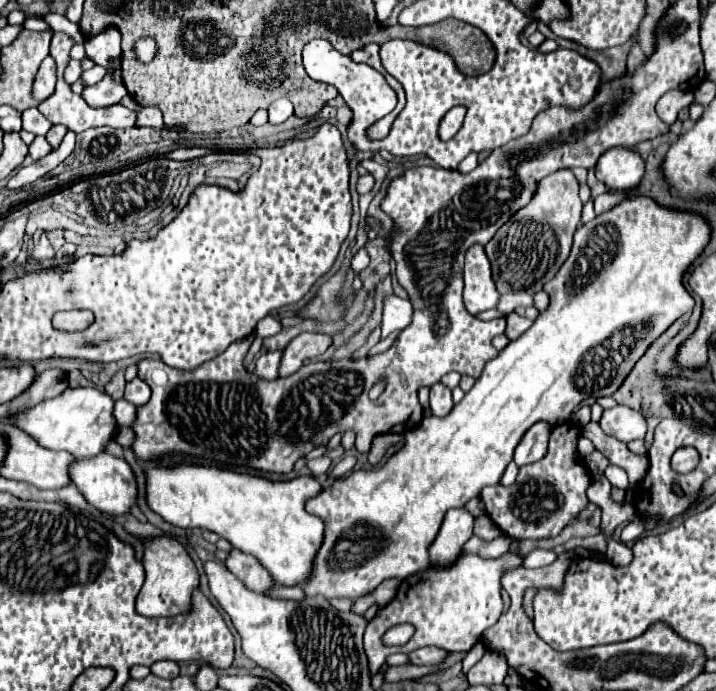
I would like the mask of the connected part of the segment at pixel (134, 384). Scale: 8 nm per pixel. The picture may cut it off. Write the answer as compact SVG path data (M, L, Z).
M134 378L134 381L126 383L124 399L130 401L132 405L144 405L150 399L150 387L140 378Z

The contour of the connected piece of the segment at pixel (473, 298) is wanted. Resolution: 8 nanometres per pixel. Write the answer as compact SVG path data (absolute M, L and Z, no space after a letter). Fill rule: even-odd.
M474 245L466 251L464 265L464 305L470 315L478 315L498 305L500 293L492 281L491 264L482 245Z

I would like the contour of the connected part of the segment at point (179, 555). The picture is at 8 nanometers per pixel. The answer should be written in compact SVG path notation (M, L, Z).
M160 537L148 541L142 563L146 569L146 581L136 597L136 613L144 617L172 617L192 611L192 593L200 587L200 575L194 561L176 539Z

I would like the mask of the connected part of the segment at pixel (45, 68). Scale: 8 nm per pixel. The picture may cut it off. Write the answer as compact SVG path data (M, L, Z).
M46 57L34 81L34 97L44 101L50 97L54 87L56 87L56 61L52 57Z

